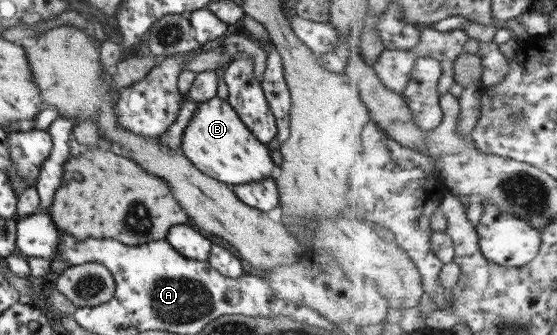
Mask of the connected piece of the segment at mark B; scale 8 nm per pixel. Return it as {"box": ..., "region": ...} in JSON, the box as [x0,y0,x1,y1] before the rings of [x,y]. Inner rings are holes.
{"box":[179,96,277,186],"region":[[[216,96],[194,105],[181,135],[179,152],[205,176],[228,186],[263,180],[276,174],[277,167],[265,145],[249,132],[226,99]]]}

